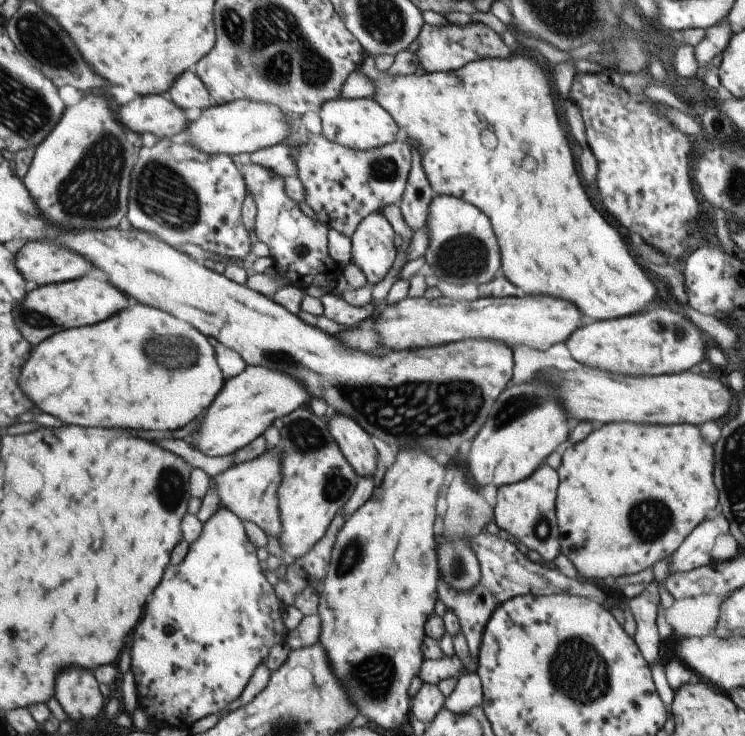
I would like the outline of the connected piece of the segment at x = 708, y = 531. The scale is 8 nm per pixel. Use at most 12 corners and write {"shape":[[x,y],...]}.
{"shape":[[722,514],[701,521],[670,554],[669,573],[708,565]]}

